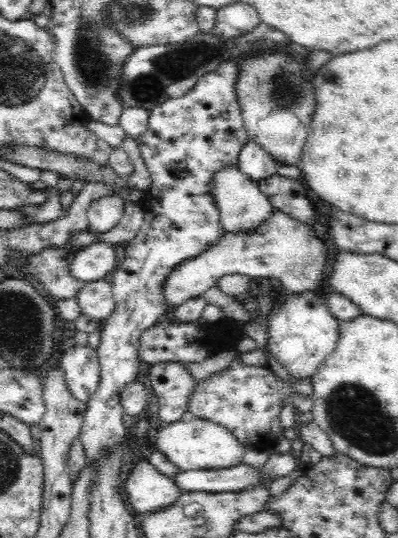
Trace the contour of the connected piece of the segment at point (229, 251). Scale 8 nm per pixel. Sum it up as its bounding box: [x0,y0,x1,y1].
[164,211,331,306]

